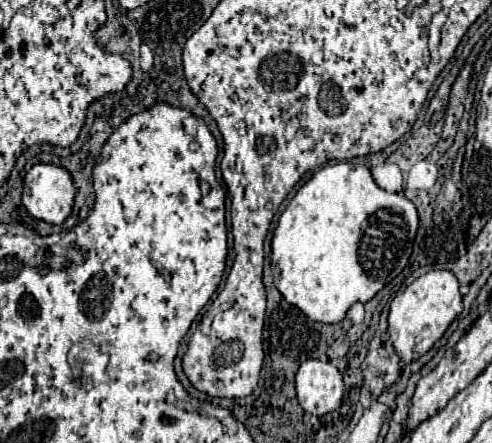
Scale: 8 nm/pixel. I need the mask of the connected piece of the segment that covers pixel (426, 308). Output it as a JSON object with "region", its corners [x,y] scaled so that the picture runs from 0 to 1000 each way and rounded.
{"region":[[[872,612],[848,625],[791,693],[791,761],[807,801],[831,819],[864,801],[900,761],[917,725],[941,702],[933,639],[917,612]]]}

